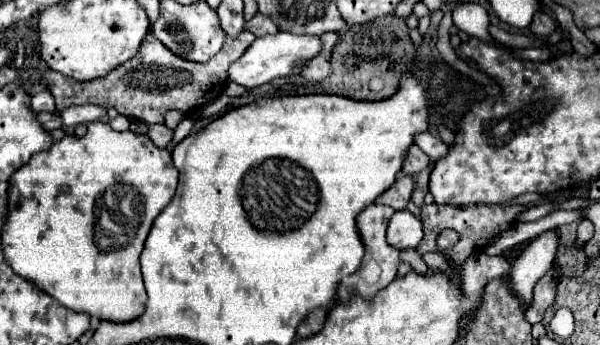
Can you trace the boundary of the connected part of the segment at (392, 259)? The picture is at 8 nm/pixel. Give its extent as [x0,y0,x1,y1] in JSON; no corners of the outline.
[356,203,400,297]

